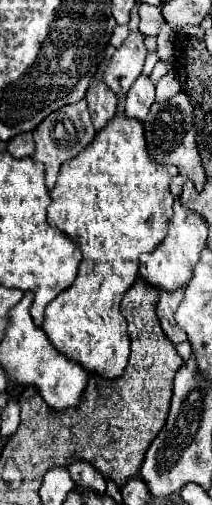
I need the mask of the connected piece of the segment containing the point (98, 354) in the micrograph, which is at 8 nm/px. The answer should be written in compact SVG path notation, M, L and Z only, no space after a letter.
M115 115L101 131L97 131L95 139L79 155L61 165L57 183L51 189L47 221L79 241L83 259L73 285L47 305L43 331L61 353L81 363L87 371L99 373L107 379L119 377L129 359L127 321L119 311L119 303L123 293L139 277L139 255L153 251L157 243L165 239L165 227L173 215L173 195L169 191L173 175L177 175L177 167L159 165L149 155L143 123L139 119Z

